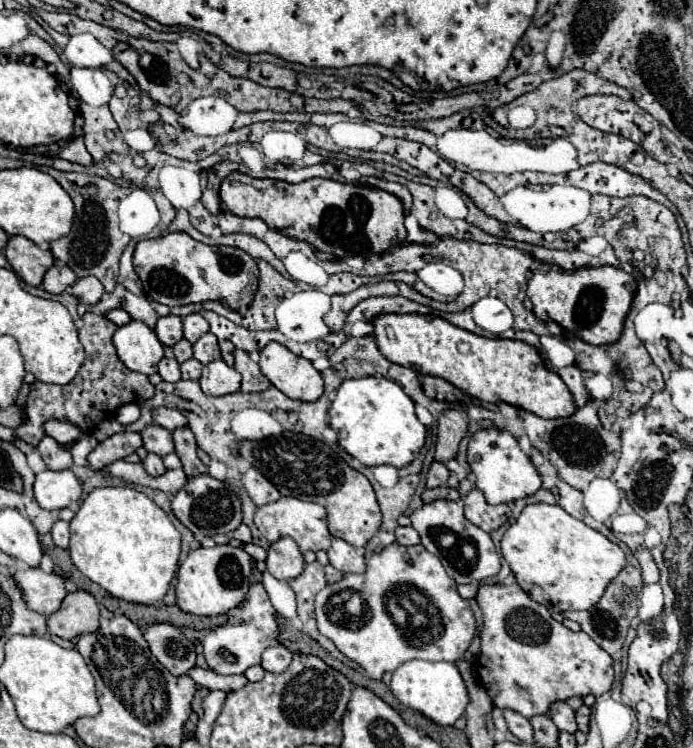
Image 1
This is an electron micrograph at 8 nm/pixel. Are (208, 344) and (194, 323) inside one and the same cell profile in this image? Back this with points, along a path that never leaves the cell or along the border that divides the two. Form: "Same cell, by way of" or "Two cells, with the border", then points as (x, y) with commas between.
Two cells, with the border (193, 345), (200, 339), (200, 336), (203, 336), (204, 334), (206, 334), (206, 332), (210, 331)

